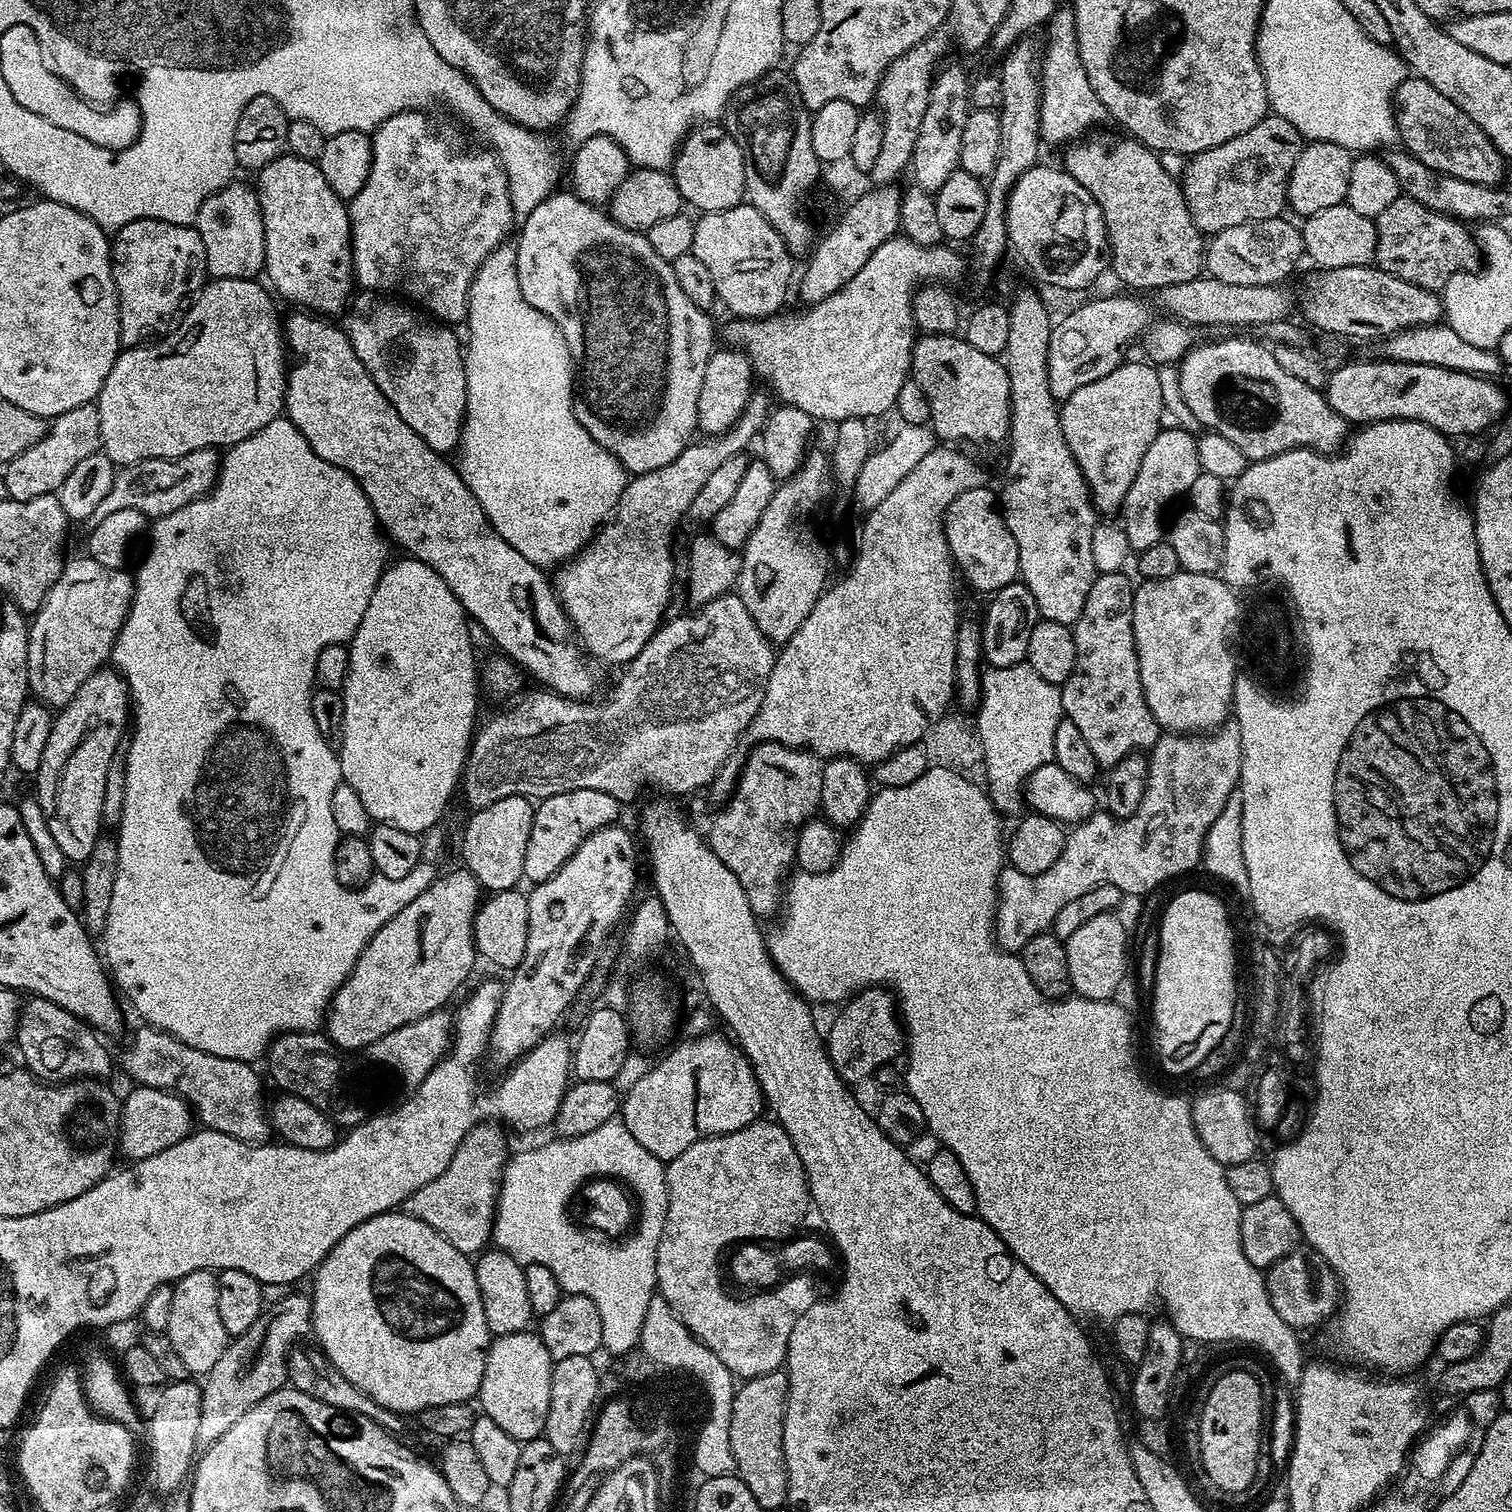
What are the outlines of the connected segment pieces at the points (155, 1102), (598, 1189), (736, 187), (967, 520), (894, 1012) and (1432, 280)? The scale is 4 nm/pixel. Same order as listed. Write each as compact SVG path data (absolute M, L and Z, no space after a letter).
M136 1086L133 1089L128 1097L126 1095L123 1097L120 1109L118 1148L123 1159L125 1156L125 1161L135 1162L150 1158L154 1154L162 1154L162 1150L170 1150L170 1146L174 1146L192 1135L194 1113L182 1096L157 1088Z
M600 1172L600 1174L586 1176L574 1188L566 1204L562 1204L562 1212L574 1228L600 1234L608 1242L622 1246L624 1242L630 1242L634 1236L638 1236L640 1226L644 1224L644 1210L658 1206L656 1200L652 1198L656 1198L656 1194L646 1192L646 1198L644 1198L644 1194L638 1192L636 1186L624 1176L620 1176L618 1180L608 1180L608 1172Z
M704 122L693 127L680 142L670 171L685 205L697 208L697 213L721 212L738 206L745 199L746 166L738 142L728 135L727 128L716 122Z
M985 486L966 490L966 494L958 494L958 498L954 498L954 502L950 502L950 506L944 511L944 537L948 543L948 555L952 557L953 565L958 569L963 583L965 580L970 587L985 594L997 592L1002 586L1013 583L1020 575L1018 542L1014 542L1014 534L1010 534L1004 524L997 493L993 489L991 492L990 488Z
M887 987L866 988L841 1008L844 1009L833 1018L828 1032L826 1028L826 1047L840 1079L856 1086L859 1080L874 1075L883 1064L890 1063L899 1052L901 1055L906 1044L906 1032L898 1015L898 1001Z
M1401 194L1382 214L1375 218L1376 222L1376 259L1375 267L1381 268L1394 278L1402 278L1402 282L1414 282L1414 286L1422 286L1426 290L1436 292L1443 290L1448 279L1461 270L1472 270L1481 263L1482 253L1476 243L1475 235L1467 232L1461 221L1445 216L1443 212L1435 212L1433 208L1422 206L1422 202L1411 200Z

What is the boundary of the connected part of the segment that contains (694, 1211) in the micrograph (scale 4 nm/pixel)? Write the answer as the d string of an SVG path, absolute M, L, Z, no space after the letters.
M769 1122L747 1124L742 1130L734 1130L721 1136L707 1136L694 1142L678 1158L667 1161L668 1213L666 1226L662 1226L662 1238L658 1242L656 1259L656 1283L659 1295L676 1312L676 1317L692 1331L697 1340L723 1362L733 1377L753 1380L767 1372L775 1372L785 1363L790 1342L790 1330L794 1322L810 1310L818 1296L812 1292L776 1292L760 1290L754 1296L739 1300L724 1289L720 1277L720 1255L727 1244L741 1242L783 1241L799 1229L797 1216L810 1210L808 1175L804 1172L794 1150L794 1142L786 1134L782 1125Z

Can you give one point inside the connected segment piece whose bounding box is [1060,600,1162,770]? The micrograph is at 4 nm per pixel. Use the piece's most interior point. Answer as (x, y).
(1103, 697)

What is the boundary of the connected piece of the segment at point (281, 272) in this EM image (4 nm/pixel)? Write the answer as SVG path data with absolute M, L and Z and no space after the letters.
M285 154L259 169L258 176L260 181L255 181L254 187L264 223L267 283L277 297L285 296L292 306L325 318L339 317L354 292L352 227L347 203L330 190L330 182L322 178L315 160Z

